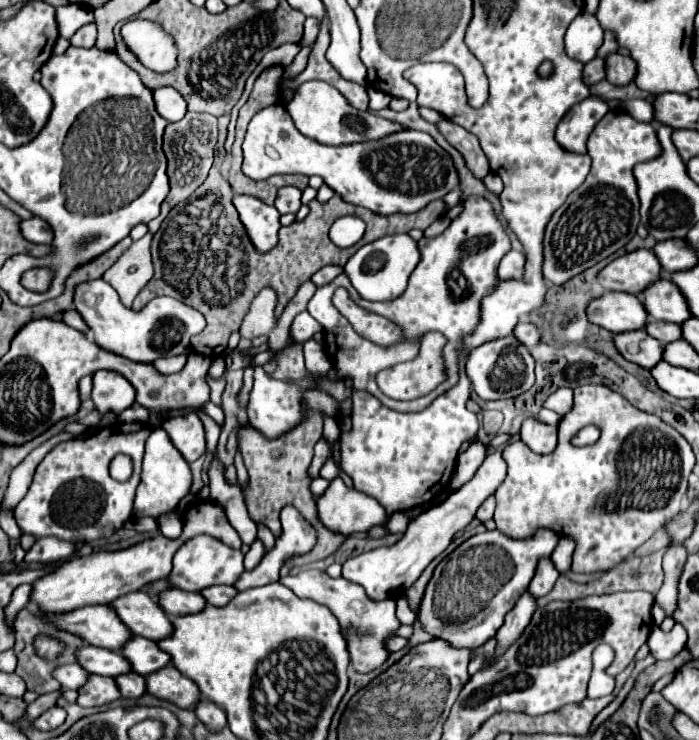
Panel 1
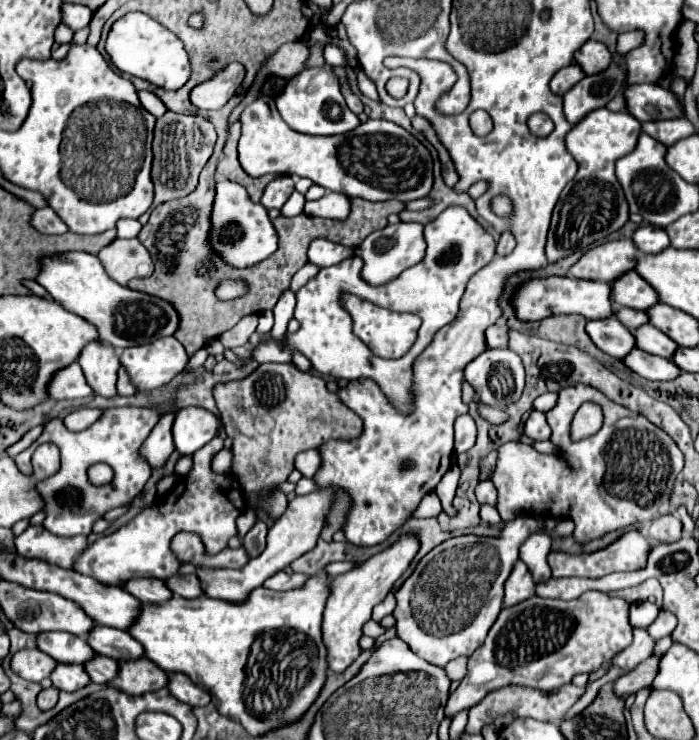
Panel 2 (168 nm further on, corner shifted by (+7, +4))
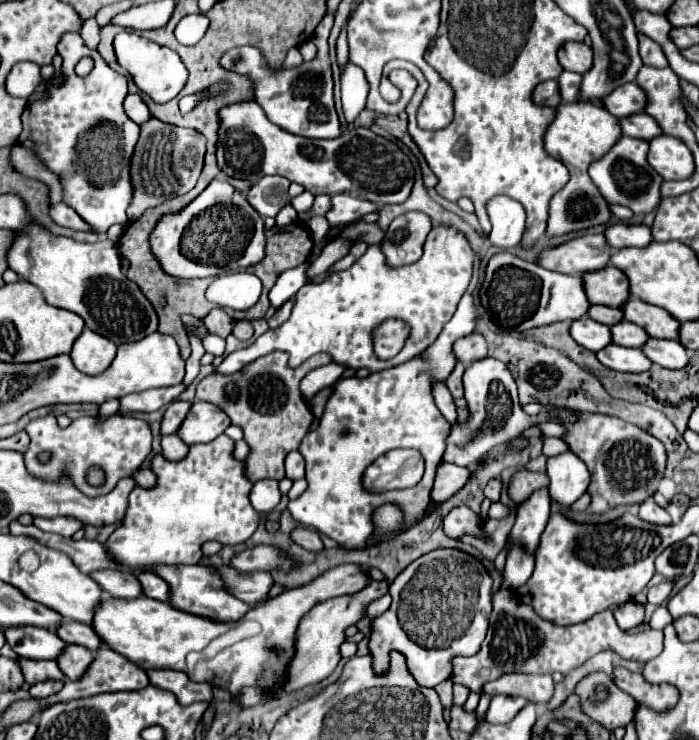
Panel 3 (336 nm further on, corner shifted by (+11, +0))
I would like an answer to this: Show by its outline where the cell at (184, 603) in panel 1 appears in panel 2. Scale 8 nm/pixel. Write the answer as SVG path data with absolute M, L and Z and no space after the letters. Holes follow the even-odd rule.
M133 578L133 582L125 582L125 586L129 590L129 594L133 594L139 602L165 602L169 600L169 596L173 596L169 592L169 588L165 586L165 582L161 582L159 578Z

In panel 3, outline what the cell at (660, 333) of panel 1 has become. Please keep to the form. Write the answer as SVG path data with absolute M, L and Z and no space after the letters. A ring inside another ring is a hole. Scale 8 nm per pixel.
M591 306L589 308L589 318L597 320L601 324L613 326L613 324L623 320L623 310L621 308L609 308L609 306Z

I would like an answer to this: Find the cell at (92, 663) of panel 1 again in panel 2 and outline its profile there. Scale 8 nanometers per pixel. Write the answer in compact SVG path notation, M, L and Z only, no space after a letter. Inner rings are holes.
M65 632L37 634L37 648L63 664L83 664L95 656L91 646L83 638Z

